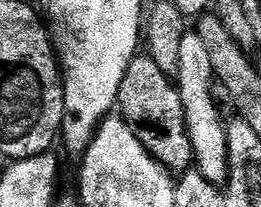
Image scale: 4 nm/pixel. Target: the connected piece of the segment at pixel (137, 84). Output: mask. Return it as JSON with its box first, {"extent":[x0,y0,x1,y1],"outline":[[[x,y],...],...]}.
{"extent":[117,53,194,172],"outline":[[[149,53],[131,58],[119,82],[117,109],[147,152],[171,172],[191,169],[194,150],[190,146],[190,133],[186,131],[186,113],[177,85],[162,71],[162,66]]]}

